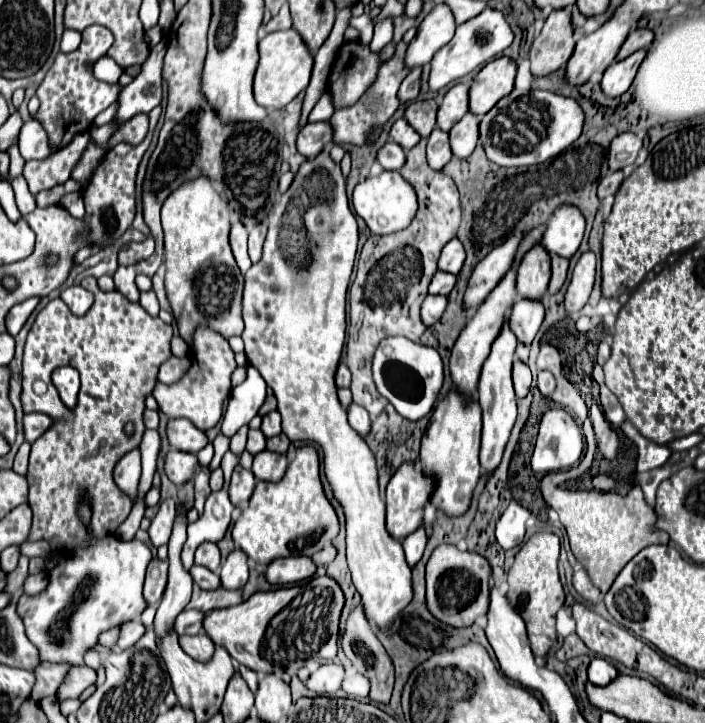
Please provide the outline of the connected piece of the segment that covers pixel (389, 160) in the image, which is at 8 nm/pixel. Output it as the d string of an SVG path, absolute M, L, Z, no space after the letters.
M386 142L378 154L376 154L376 160L380 162L380 166L384 170L400 170L402 168L402 162L404 162L404 150L398 146L398 144L390 144Z

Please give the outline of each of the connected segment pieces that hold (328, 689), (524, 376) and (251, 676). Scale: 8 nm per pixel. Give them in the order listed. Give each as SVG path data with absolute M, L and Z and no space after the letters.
M322 664L316 674L310 676L308 688L318 696L334 696L340 690L344 668L340 664Z
M516 360L514 370L512 370L512 380L514 380L516 398L524 398L528 394L528 390L530 390L530 382L532 382L532 374L530 374L528 364Z
M240 666L240 668L238 668L238 672L240 672L240 674L242 674L242 678L246 680L248 688L250 688L252 692L256 692L256 688L258 688L258 674L256 674L254 670L246 668L246 666Z

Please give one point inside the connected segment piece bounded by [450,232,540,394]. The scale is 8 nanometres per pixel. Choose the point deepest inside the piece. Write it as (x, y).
(473, 345)

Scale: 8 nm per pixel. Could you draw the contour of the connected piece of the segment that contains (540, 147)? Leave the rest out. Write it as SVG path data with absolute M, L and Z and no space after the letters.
M512 90L480 120L480 142L486 158L498 166L534 166L558 156L582 132L584 112L576 100L546 90Z

